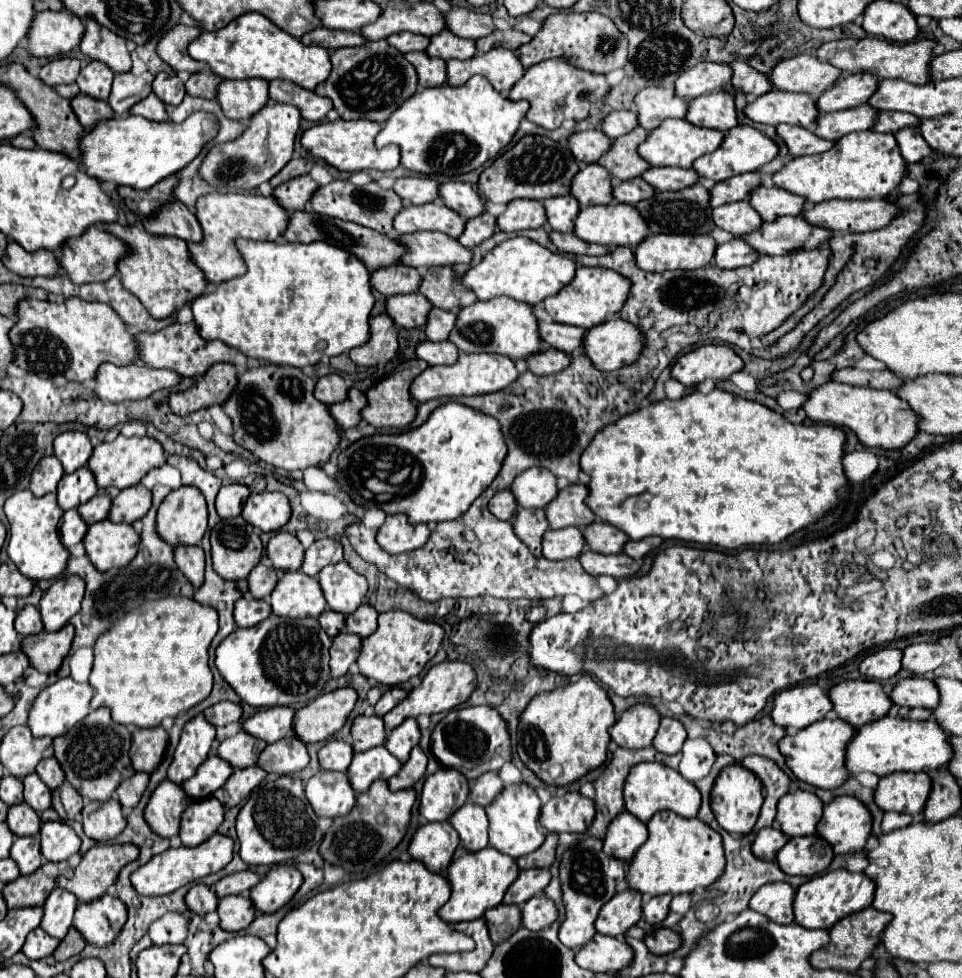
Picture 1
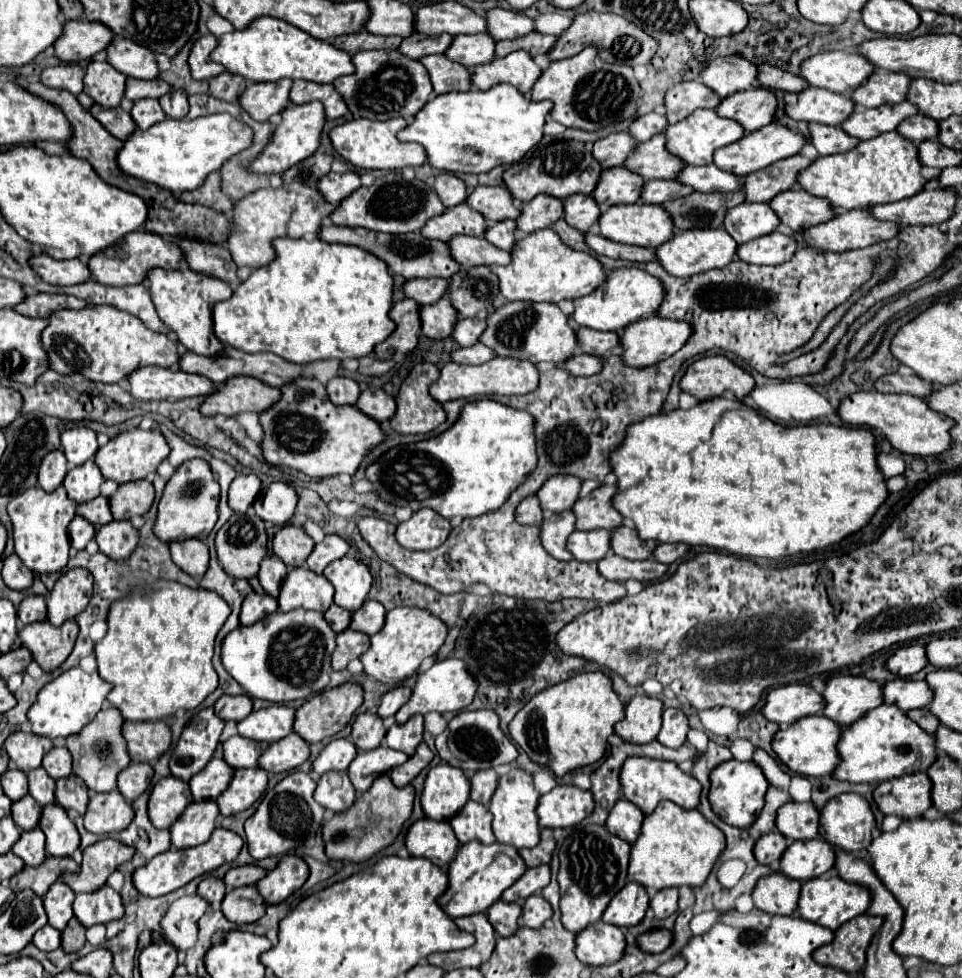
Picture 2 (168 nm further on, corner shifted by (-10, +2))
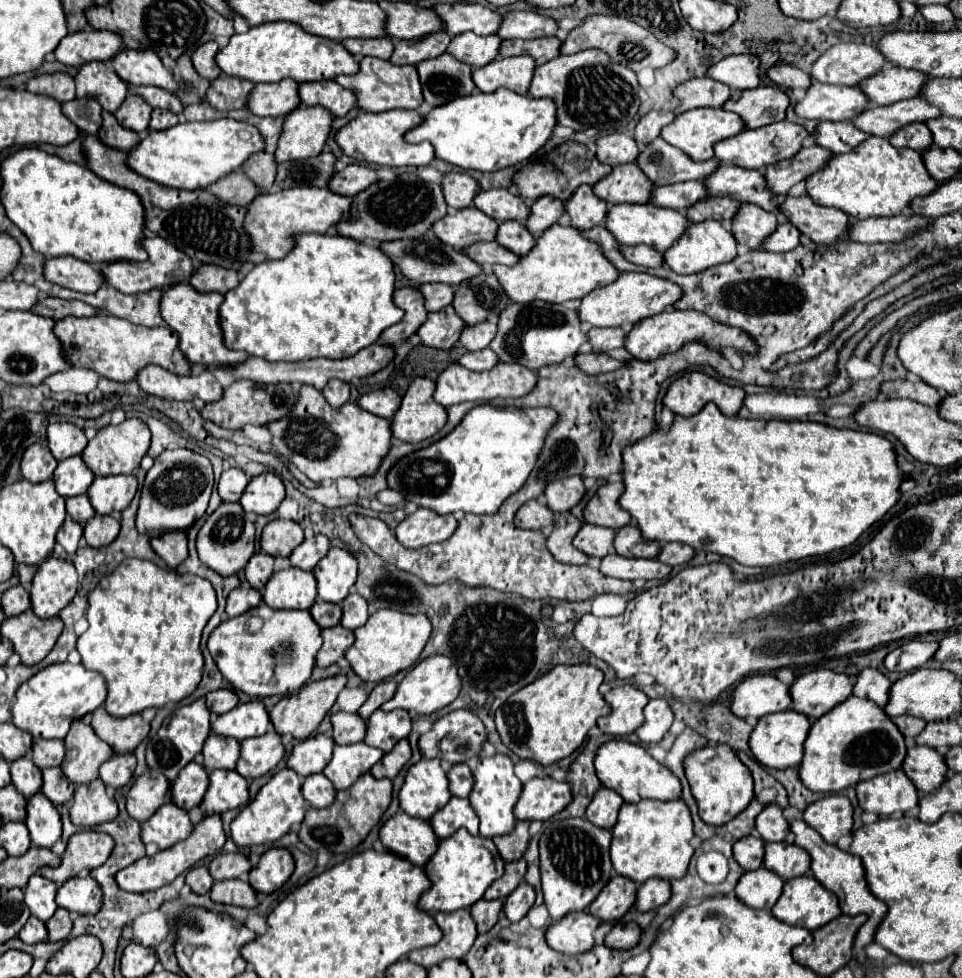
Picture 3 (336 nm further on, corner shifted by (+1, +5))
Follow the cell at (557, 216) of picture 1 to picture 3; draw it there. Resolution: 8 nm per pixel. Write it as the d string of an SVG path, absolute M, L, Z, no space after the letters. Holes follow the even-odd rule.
M581 185L565 203L565 209L571 217L571 225L581 231L601 225L607 217L607 203L595 197L591 185Z

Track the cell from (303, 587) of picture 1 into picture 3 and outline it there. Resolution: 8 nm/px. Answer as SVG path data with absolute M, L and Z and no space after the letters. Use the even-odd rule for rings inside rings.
M297 567L273 573L263 591L263 601L273 609L311 609L315 599L317 581L313 573Z

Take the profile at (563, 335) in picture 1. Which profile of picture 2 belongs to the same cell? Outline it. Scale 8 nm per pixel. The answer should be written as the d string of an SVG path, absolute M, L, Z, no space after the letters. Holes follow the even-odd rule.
M576 328L578 332L578 346L582 352L592 354L592 356L602 356L608 348L618 344L618 334L614 332L600 332L592 328Z

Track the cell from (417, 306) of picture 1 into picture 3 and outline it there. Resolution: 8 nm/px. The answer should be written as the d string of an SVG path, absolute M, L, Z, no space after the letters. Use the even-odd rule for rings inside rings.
M449 305L443 311L429 313L423 327L419 327L417 335L421 337L423 345L433 349L451 349L459 343L459 337L467 323L455 313L455 309Z

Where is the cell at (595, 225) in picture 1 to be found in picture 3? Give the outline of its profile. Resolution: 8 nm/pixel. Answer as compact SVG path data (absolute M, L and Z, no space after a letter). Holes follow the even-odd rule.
M653 203L615 205L609 209L607 221L605 221L605 227L615 235L615 239L621 245L649 245L661 253L665 253L685 233L687 225L689 225L689 221L681 211L657 207Z

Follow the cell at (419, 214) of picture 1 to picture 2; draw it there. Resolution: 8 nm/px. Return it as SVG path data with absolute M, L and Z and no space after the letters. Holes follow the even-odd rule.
M466 202L458 204L458 208L446 208L446 212L430 218L422 228L420 234L426 238L436 238L448 242L454 234L466 236L482 236L486 230L486 218L472 210Z

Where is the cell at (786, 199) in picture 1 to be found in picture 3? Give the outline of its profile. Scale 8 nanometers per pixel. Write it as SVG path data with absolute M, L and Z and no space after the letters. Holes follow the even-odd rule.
M809 195L793 199L787 197L781 213L813 243L835 245L849 233L849 215L835 207L823 207L811 201Z

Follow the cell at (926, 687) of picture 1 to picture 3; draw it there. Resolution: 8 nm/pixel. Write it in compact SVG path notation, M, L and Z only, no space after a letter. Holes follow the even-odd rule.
M865 667L863 671L859 671L859 675L855 679L853 695L869 699L869 701L877 703L879 707L885 707L887 705L889 687L891 687L891 681L881 671Z

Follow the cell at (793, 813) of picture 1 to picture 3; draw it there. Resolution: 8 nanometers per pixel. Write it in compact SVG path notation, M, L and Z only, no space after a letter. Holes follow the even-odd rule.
M767 805L759 817L755 819L755 829L759 837L769 843L769 841L783 841L785 835L789 833L787 819L783 817L783 811L777 805Z

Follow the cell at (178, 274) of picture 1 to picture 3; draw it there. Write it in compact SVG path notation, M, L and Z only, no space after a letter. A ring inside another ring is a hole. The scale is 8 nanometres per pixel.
M179 283L169 287L161 299L161 315L171 329L179 335L179 349L193 363L203 369L215 367L235 367L249 359L243 351L233 351L223 345L223 329L219 325L219 305L223 295L219 293L197 293L189 283Z

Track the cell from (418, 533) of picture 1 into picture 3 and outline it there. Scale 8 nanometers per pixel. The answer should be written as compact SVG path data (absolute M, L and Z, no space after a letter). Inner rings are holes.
M419 507L415 513L407 515L395 529L397 539L411 549L425 547L449 539L457 529L457 519L453 515L439 515L433 509Z

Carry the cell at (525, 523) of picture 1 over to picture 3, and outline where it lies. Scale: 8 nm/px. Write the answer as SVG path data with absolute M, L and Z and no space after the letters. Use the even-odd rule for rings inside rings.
M573 515L569 517L557 517L551 535L547 537L547 549L559 563L571 563L571 565L587 565L589 557L573 547L573 537L581 529L581 521Z

